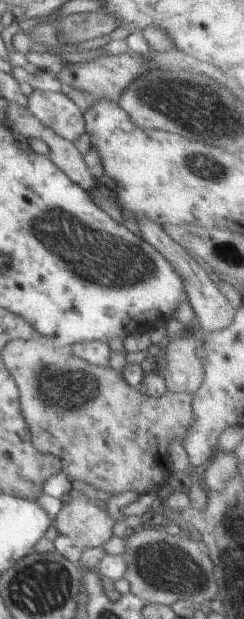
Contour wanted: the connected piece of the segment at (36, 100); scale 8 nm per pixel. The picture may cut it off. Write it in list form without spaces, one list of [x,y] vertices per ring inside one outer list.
[[[33,90],[29,96],[29,112],[69,141],[85,133],[83,113],[66,93]]]

